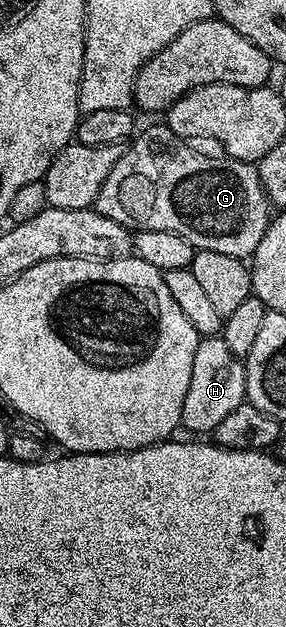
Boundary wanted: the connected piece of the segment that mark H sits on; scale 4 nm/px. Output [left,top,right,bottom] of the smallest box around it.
[181,335,247,433]

